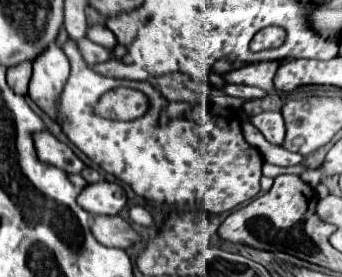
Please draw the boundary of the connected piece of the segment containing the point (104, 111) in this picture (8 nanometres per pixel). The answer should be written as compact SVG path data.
M111 89L101 95L99 103L95 103L95 113L103 119L131 121L141 117L147 111L147 97L135 89Z

